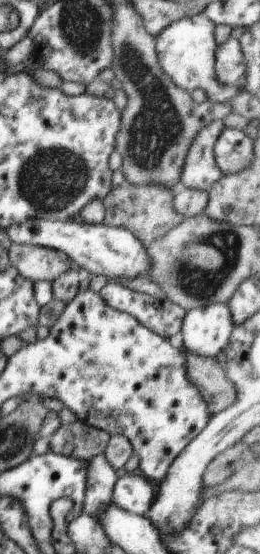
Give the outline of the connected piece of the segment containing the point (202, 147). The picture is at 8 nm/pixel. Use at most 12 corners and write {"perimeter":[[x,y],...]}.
{"perimeter":[[224,127],[200,131],[188,151],[181,186],[209,193],[223,172],[213,148]]}

